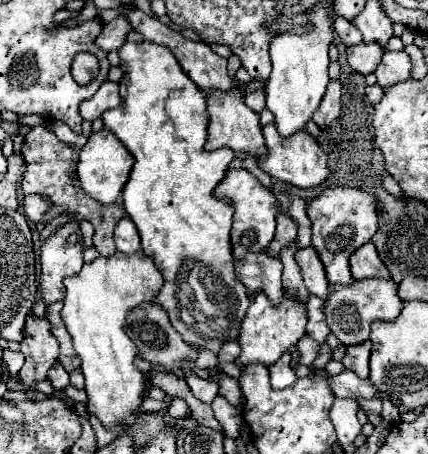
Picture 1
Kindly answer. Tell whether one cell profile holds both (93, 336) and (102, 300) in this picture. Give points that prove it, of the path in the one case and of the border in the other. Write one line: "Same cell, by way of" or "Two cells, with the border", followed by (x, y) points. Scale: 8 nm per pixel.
Same cell, by way of (102, 318)

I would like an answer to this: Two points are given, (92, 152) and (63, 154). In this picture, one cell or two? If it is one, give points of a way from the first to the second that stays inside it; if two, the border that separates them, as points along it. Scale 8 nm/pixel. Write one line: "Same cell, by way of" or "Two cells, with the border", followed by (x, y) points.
Two cells, with the border (77, 177), (79, 151)

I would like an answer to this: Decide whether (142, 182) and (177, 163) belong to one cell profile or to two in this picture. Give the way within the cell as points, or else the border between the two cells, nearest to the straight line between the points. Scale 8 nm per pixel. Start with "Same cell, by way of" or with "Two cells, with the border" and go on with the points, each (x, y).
Same cell, by way of (148, 180), (165, 172)

